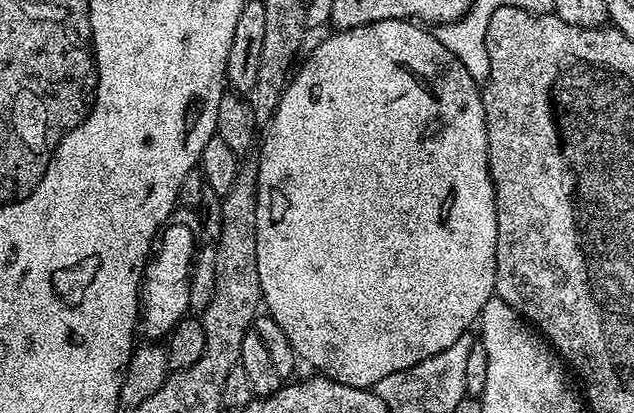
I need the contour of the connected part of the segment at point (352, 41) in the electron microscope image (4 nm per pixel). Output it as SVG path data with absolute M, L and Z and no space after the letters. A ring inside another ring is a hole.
M386 19L376 23L366 23L360 27L354 27L348 31L336 30L335 35L328 37L324 43L319 43L311 51L307 60L298 64L293 78L283 89L283 96L279 98L279 104L275 110L275 116L266 124L261 135L263 148L257 152L259 160L259 176L257 177L257 277L263 294L261 303L266 314L272 315L285 329L285 337L293 345L296 356L303 359L318 374L327 376L333 381L341 381L341 385L353 385L354 387L366 387L374 389L381 377L389 377L398 371L407 371L413 365L441 353L441 349L449 349L457 337L468 334L476 326L481 309L485 309L485 301L489 301L495 295L495 258L497 257L497 209L495 208L495 186L491 180L491 170L487 160L487 126L485 125L485 109L483 108L483 92L480 84L469 77L465 65L441 45L441 41L426 26L406 19Z

